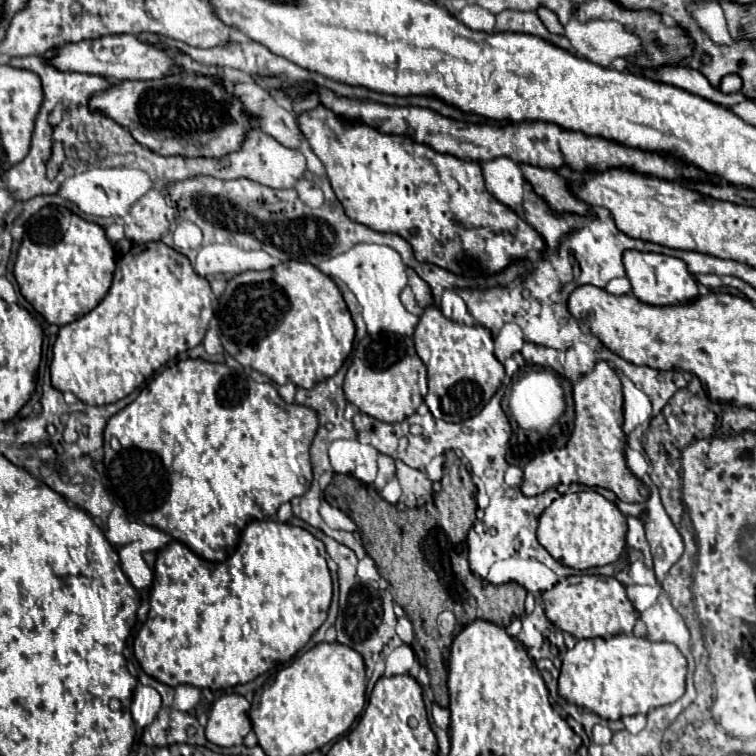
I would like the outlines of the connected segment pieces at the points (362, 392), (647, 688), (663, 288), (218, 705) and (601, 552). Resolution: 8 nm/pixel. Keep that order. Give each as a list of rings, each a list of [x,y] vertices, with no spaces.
[[[393,333],[363,337],[353,351],[343,391],[349,403],[357,405],[361,413],[379,421],[397,423],[413,415],[427,393],[427,369],[415,353],[413,339]]]
[[[635,635],[581,639],[563,655],[559,695],[573,705],[597,713],[601,719],[613,721],[675,703],[685,693],[685,675],[687,659],[673,643],[651,643]]]
[[[625,251],[623,263],[625,263],[627,279],[631,281],[631,287],[633,287],[633,295],[647,305],[657,305],[657,307],[683,305],[683,303],[691,303],[693,299],[699,297],[697,281],[687,271],[687,265],[677,257],[667,257],[667,255],[659,255],[659,253]]]
[[[229,693],[213,703],[205,725],[205,737],[211,743],[219,747],[235,747],[243,743],[249,731],[249,701],[243,695]]]
[[[593,489],[579,493],[565,493],[555,499],[539,517],[537,539],[553,559],[571,569],[591,569],[615,563],[623,555],[627,535],[627,517],[613,501],[607,501]]]

